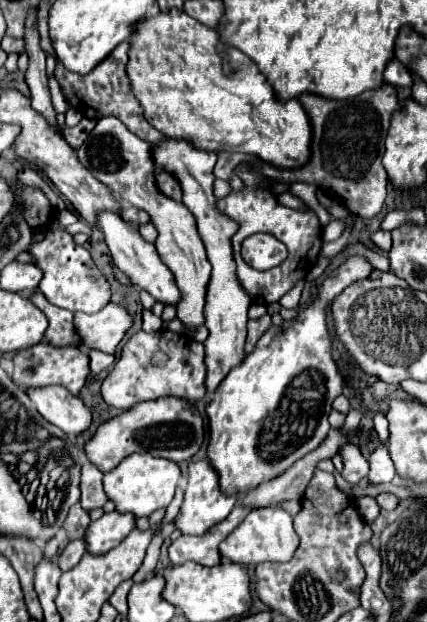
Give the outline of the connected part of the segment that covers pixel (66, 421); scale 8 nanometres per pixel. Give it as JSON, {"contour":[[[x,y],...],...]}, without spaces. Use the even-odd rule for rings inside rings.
{"contour":[[[60,385],[26,391],[38,413],[66,435],[82,435],[92,425],[92,411],[84,401]]]}

